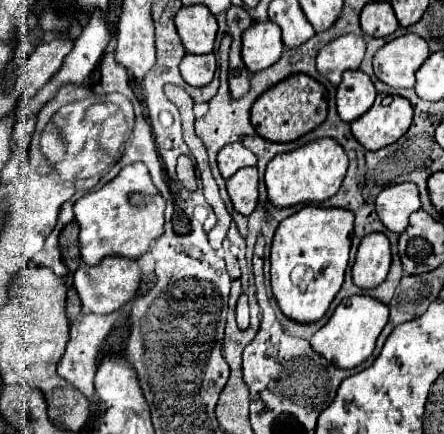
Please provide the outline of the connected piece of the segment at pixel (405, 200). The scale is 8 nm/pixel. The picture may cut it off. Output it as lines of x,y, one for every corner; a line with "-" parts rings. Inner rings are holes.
414,183
386,187
376,199
376,211
384,227
392,233
402,233
408,227
408,217
420,209
420,197

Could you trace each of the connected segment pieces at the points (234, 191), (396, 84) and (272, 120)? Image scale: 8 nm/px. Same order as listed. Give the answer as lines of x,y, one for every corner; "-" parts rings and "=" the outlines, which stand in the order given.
244,167
238,173
234,173
226,181
226,189
232,199
234,209
242,215
250,215
258,201
258,171
256,171
256,167
=
414,33
388,41
374,55
374,75
394,89
414,87
414,73
428,59
428,45
=
292,75
256,99
250,121
262,139
272,143
296,141
326,121
326,89
308,75

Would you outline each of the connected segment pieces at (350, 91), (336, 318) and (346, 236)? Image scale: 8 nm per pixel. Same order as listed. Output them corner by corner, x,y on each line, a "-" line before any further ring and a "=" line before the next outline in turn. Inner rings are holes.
346,71
336,93
336,107
342,121
352,123
364,115
376,99
376,89
368,75
362,71
=
352,295
336,307
330,321
312,337
310,343
312,349
334,367
354,369
372,355
376,339
386,323
388,323
388,307
384,307
384,303
376,303
376,299
366,295
=
302,207
298,213
284,219
274,235
272,241
272,255
270,255
270,281
272,281
272,293
286,317
300,325
318,323
336,293
342,287
344,271
348,267
348,251
350,251
350,239
352,239
352,225
354,215
344,209
322,209
322,207
-
304,265
310,269
308,279
294,279
292,271

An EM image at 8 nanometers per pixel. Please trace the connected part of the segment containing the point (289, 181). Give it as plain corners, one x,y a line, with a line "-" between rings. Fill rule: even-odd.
318,139
294,151
280,153
268,163
264,175
268,203
278,209
296,207
304,203
322,203
332,195
336,195
346,175
346,169
348,169
348,157
334,139

